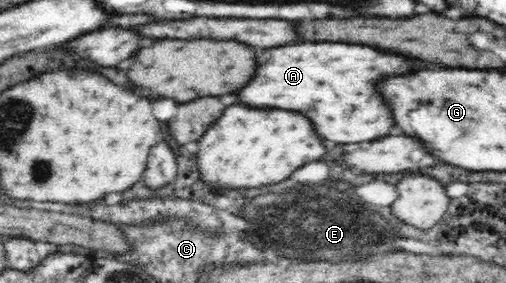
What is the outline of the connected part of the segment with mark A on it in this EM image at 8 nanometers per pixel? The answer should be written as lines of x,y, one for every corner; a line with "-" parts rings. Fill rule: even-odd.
302,43
264,49
256,55
258,69
248,85
234,97
254,109
288,109
310,117
316,133
334,143
362,143
386,135
400,135
390,129
390,113
374,97
374,77
410,69
404,57
350,43

